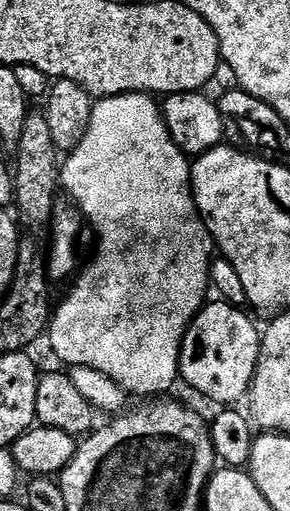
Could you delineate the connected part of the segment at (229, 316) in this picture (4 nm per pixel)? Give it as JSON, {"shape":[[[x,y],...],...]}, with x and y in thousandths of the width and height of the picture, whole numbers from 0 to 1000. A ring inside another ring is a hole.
{"shape":[[[710,593],[679,613],[638,667],[624,671],[621,742],[669,765],[748,795],[803,795],[855,769],[886,703],[900,691],[903,652],[828,611],[790,595]]]}

